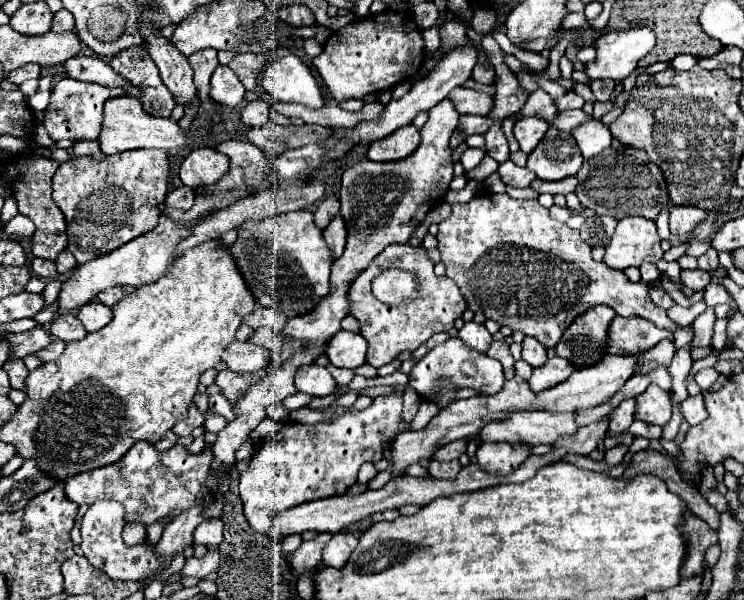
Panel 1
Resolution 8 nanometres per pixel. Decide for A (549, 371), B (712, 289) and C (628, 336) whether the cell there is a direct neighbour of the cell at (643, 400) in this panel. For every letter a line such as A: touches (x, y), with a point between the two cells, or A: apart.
A: apart
B: apart
C: apart

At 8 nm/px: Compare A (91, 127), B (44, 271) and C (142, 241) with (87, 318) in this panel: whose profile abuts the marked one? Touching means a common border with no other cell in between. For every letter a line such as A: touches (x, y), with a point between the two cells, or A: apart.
A: apart
B: apart
C: touches (86, 303)

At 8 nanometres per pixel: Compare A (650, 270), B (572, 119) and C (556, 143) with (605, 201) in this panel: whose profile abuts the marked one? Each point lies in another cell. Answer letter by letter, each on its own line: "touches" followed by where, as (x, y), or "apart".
A: apart
B: apart
C: touches (580, 167)

